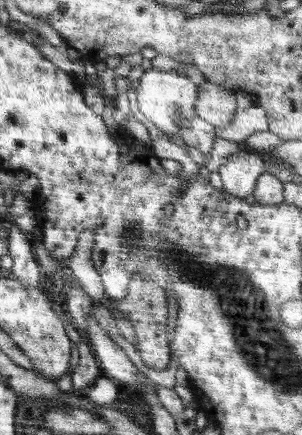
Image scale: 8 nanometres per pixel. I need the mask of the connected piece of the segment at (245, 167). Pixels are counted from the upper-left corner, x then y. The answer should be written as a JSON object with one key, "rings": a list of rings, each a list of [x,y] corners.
{"rings":[[[243,150],[223,159],[218,173],[222,188],[233,195],[245,199],[256,190],[256,184],[265,173],[264,157],[252,150]]]}

